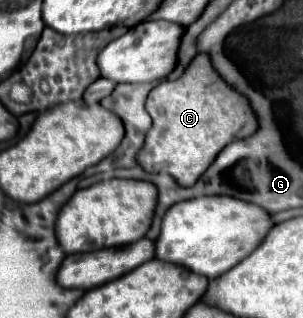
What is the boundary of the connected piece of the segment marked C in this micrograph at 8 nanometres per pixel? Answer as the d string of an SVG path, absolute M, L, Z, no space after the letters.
M203 53L195 55L179 79L161 81L153 87L145 109L153 125L145 133L145 143L135 159L143 171L167 173L181 187L191 187L227 143L245 139L257 131L257 121L247 99L213 71L209 57Z

